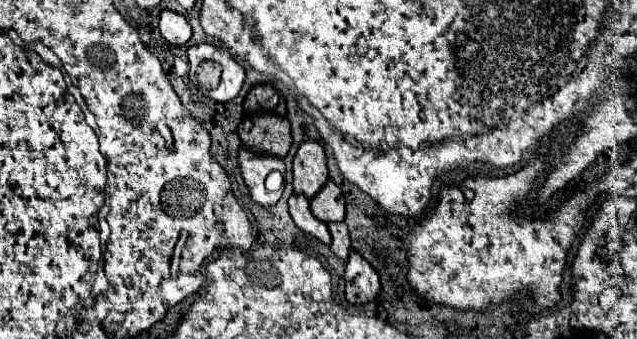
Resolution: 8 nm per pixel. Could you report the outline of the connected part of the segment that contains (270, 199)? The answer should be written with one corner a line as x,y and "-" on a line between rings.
241,145
237,161
241,167
243,179
251,191
251,197
263,207
275,205
281,199
281,191
267,191
265,189
265,177
275,169
285,171
283,159
271,157
271,155
259,155
259,153

